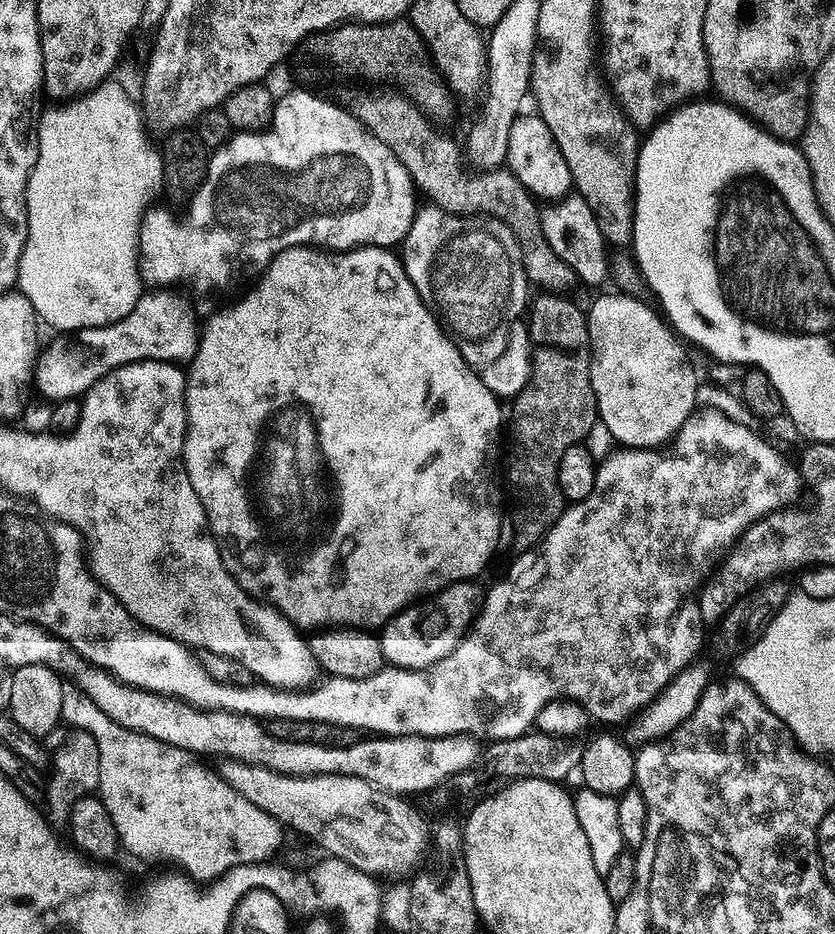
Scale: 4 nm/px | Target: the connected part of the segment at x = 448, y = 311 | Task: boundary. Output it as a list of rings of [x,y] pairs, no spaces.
[[[488,218],[488,264],[428,264],[428,294],[420,297],[444,331],[459,341],[465,360],[487,362],[502,352],[509,327],[525,315],[530,304],[528,288],[522,250],[514,234],[500,220]]]

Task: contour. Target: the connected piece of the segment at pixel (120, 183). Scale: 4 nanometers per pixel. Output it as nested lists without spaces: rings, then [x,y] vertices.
[[[109,78],[104,81],[103,84],[96,85],[95,88],[89,88],[83,94],[77,95],[75,98],[69,99],[67,102],[60,102],[57,108],[48,108],[44,113],[41,111],[38,116],[38,127],[35,129],[34,135],[36,138],[36,161],[34,162],[34,170],[30,174],[28,179],[28,189],[26,190],[26,202],[28,203],[28,237],[24,243],[24,249],[20,255],[20,269],[16,275],[16,283],[18,285],[18,291],[21,292],[26,298],[30,298],[30,306],[34,306],[37,317],[41,321],[44,320],[52,328],[57,328],[56,332],[60,334],[78,333],[83,328],[88,327],[104,327],[110,323],[116,323],[120,319],[124,318],[126,314],[130,314],[134,309],[135,304],[138,302],[142,295],[142,281],[140,278],[140,224],[144,221],[144,214],[149,208],[153,207],[154,201],[152,200],[156,196],[156,191],[161,191],[164,188],[164,158],[159,149],[152,149],[148,145],[148,140],[144,134],[144,123],[141,109],[138,107],[137,101],[128,97],[128,92],[120,84],[115,84],[115,79]]]

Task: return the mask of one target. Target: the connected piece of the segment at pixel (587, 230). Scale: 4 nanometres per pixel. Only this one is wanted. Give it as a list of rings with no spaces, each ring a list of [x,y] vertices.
[[[568,194],[557,199],[548,209],[539,213],[540,229],[550,242],[550,250],[583,284],[600,284],[610,276],[610,260],[606,254],[606,241],[588,203],[579,194]]]

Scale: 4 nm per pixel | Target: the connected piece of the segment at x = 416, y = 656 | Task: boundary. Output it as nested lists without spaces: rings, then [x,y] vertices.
[[[460,580],[441,589],[434,606],[426,602],[421,606],[409,606],[393,616],[379,633],[385,661],[394,668],[431,668],[434,662],[446,658],[468,635],[474,617],[483,605],[484,590],[475,581]]]

